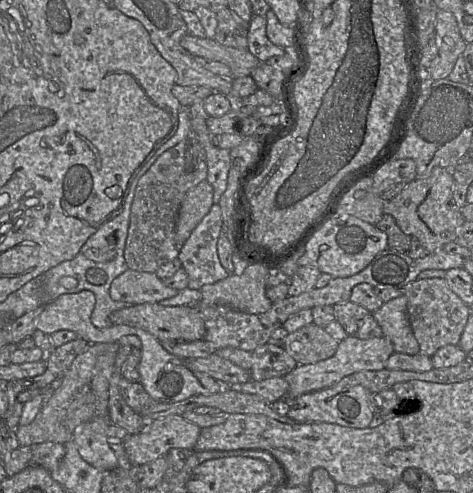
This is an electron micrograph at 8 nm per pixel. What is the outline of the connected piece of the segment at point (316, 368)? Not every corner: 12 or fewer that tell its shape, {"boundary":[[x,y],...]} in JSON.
{"boundary":[[348,335],[335,354],[284,376],[285,398],[333,387],[343,377],[386,367],[385,336]]}

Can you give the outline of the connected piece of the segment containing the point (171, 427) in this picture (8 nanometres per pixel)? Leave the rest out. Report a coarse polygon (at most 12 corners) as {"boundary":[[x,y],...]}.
{"boundary":[[182,415],[147,421],[122,444],[131,466],[194,451],[200,430]]}

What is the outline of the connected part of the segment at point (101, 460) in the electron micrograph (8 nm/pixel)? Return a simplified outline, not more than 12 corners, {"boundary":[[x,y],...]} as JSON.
{"boundary":[[109,417],[73,432],[80,456],[101,471],[119,467]]}

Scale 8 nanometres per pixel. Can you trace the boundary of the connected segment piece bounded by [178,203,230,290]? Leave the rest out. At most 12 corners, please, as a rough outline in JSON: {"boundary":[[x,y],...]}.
{"boundary":[[214,203],[181,246],[188,288],[230,275],[218,256]]}

